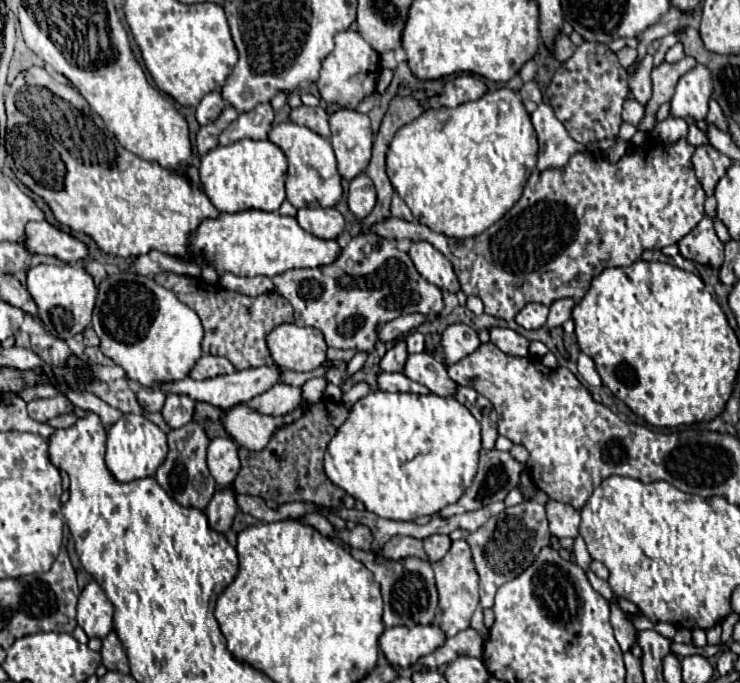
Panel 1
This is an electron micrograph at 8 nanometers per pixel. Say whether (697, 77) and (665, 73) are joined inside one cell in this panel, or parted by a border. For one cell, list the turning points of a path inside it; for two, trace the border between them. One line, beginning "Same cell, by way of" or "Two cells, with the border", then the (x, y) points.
Two cells, with the border (671, 103), (671, 97), (674, 97), (675, 85), (678, 84), (678, 80), (692, 70), (692, 68), (695, 68), (697, 64)

